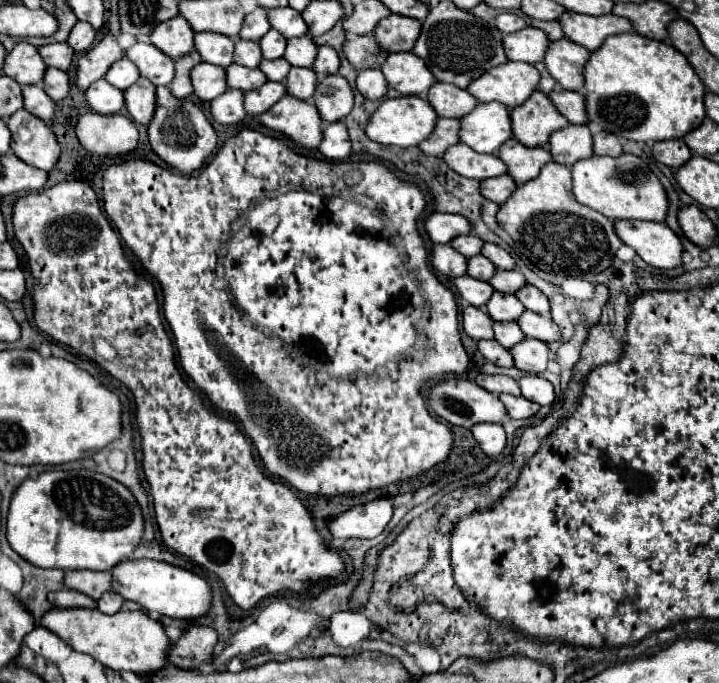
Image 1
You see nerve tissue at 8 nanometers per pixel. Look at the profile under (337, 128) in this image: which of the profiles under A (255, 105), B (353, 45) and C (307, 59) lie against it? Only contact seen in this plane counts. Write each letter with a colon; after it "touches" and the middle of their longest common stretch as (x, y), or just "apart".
A: apart
B: apart
C: apart

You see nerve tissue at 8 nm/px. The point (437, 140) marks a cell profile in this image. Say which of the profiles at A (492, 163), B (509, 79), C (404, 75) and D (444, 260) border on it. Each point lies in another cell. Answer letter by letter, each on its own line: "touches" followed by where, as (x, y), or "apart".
A: touches (448, 147)
B: apart
C: apart
D: apart

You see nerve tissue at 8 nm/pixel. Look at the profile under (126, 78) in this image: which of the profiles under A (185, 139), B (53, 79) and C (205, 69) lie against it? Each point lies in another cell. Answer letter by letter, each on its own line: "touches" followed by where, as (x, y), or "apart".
A: apart
B: apart
C: apart

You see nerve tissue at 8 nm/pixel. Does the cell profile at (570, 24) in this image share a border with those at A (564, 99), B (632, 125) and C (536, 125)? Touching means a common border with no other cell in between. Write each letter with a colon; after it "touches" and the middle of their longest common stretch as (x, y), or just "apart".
A: apart
B: touches (609, 36)
C: apart

